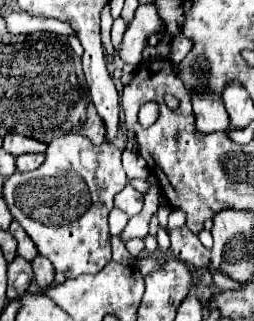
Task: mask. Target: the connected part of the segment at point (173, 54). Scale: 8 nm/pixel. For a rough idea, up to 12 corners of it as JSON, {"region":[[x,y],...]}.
{"region":[[182,33],[172,43],[169,59],[179,63],[190,52],[193,40]]}

